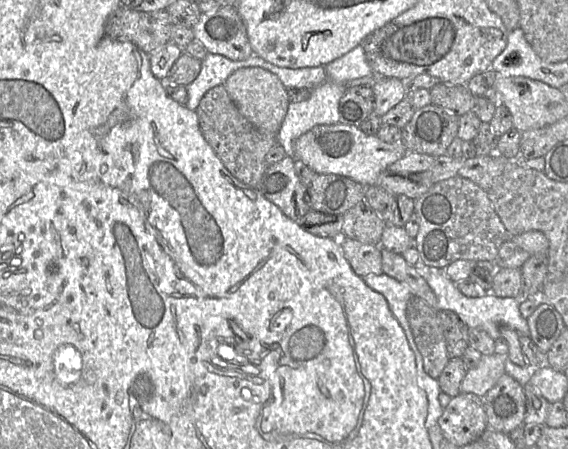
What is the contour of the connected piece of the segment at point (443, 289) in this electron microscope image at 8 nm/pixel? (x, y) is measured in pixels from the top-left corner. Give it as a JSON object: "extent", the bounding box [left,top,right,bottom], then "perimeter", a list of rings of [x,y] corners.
{"extent":[420,266,530,341],"perimeter":[[[421,266],[420,274],[426,280],[437,297],[437,310],[448,310],[454,312],[459,319],[468,327],[476,328],[486,332],[494,341],[501,337],[500,326],[509,327],[519,336],[530,336],[527,319],[523,318],[520,310],[520,299],[499,298],[492,293],[485,293],[480,297],[467,297],[456,287],[456,283],[450,280],[445,269]]]}

